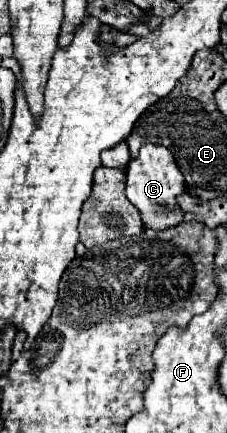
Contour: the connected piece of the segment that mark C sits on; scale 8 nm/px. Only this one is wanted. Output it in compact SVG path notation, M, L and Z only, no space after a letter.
M160 144L142 146L140 156L132 160L126 170L126 198L140 210L142 224L152 230L178 226L184 218L182 208L176 204L176 196L180 194L184 194L184 176L178 170L170 150Z

